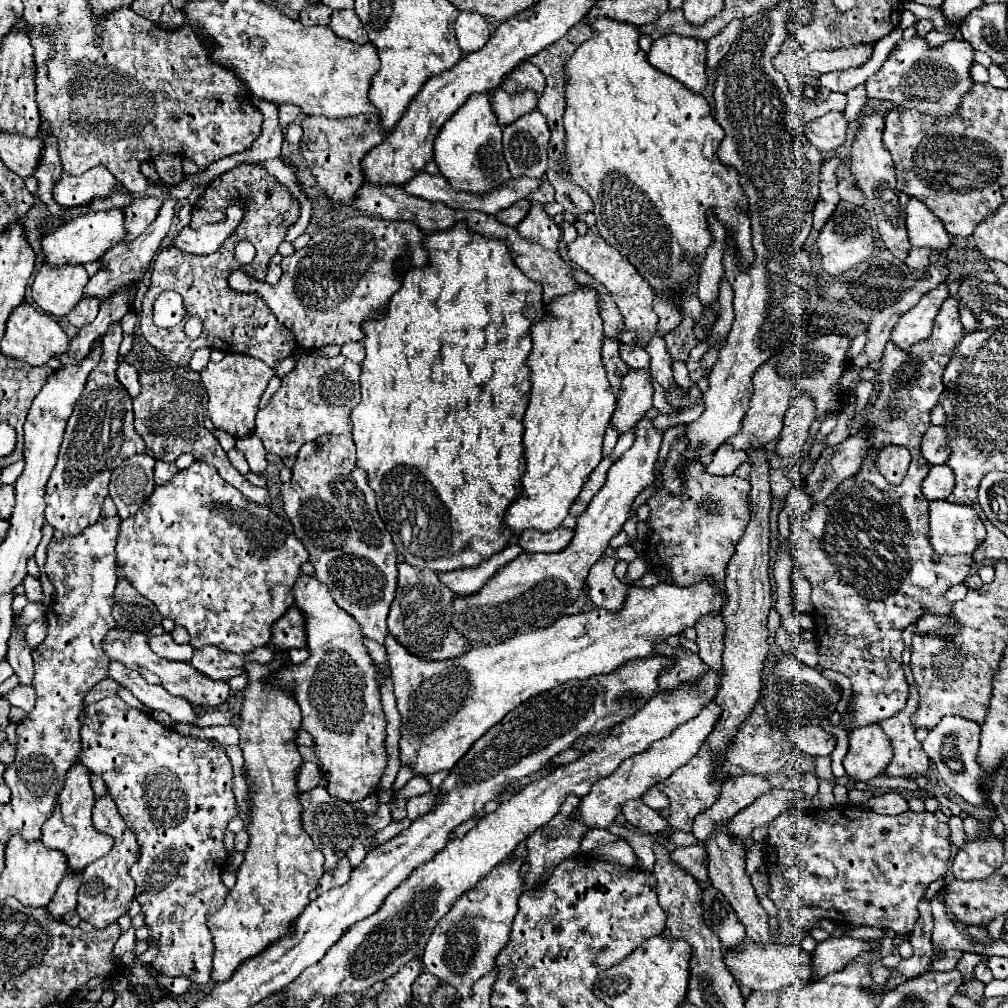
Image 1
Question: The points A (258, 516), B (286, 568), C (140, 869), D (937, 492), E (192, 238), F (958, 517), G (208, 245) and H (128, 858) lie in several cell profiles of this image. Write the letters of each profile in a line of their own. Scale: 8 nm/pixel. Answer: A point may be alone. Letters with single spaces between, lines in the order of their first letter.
A B
C
D
E G
F
H

